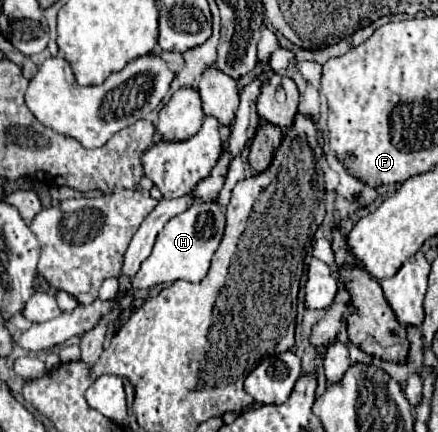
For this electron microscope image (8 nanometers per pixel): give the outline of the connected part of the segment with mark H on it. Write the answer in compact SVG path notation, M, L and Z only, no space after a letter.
M199 202L189 206L189 210L171 218L165 224L165 228L157 234L153 252L135 274L133 286L151 288L157 284L171 284L175 280L201 282L223 238L223 230L225 230L225 208L221 208L217 202Z

